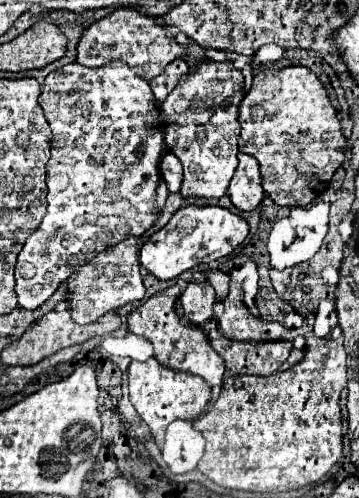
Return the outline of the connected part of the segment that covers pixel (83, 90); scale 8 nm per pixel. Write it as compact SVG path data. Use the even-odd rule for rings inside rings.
M110 61L102 67L84 67L84 65L78 65L78 63L70 63L70 65L64 65L62 69L58 71L52 71L44 85L42 85L42 93L40 93L40 105L44 109L44 115L52 127L52 155L50 155L50 161L46 165L46 183L48 183L48 211L40 223L40 227L28 237L28 241L24 243L20 255L18 255L18 261L16 261L16 295L18 295L18 305L22 309L36 309L40 307L56 289L62 281L68 279L70 273L74 273L82 261L86 259L92 259L96 253L112 247L114 243L118 241L124 241L126 237L130 235L142 235L144 231L148 231L154 221L156 221L156 213L160 211L156 207L156 185L160 181L160 169L158 169L158 163L160 163L160 153L164 151L164 137L162 137L162 131L160 131L160 123L158 123L158 101L150 89L150 83L140 77L132 67L128 67L128 63L124 61Z

